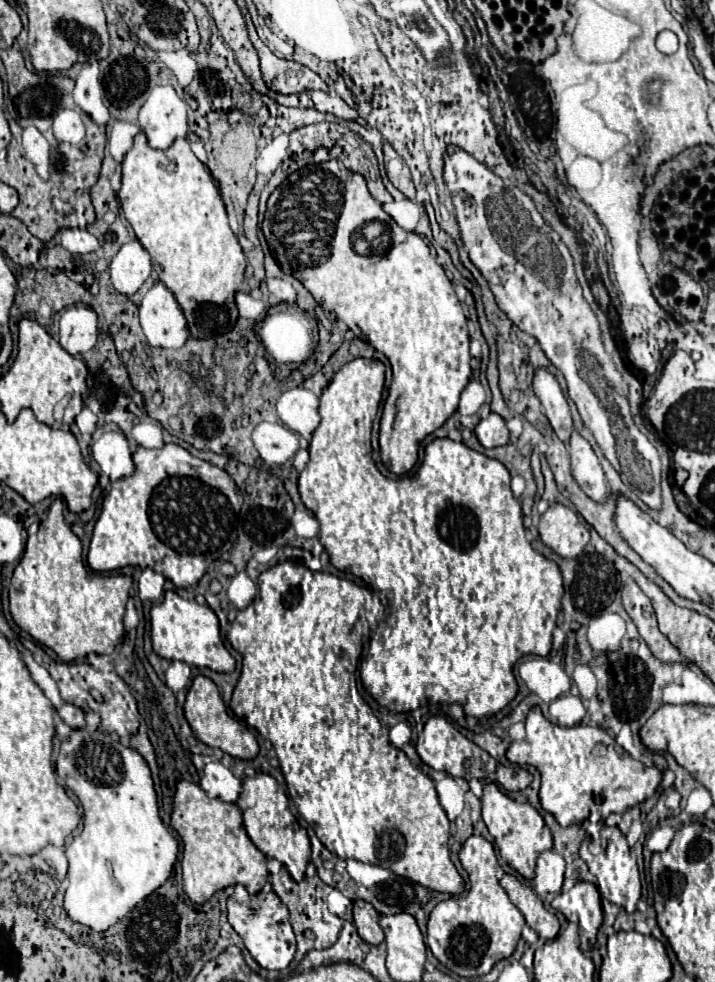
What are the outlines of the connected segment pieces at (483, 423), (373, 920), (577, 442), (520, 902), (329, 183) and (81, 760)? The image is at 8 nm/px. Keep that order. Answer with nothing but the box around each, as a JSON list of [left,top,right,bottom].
[[474,412,510,448],[354,900,384,946],[568,432,610,504],[500,874,560,938],[262,160,472,472],[56,730,178,932]]

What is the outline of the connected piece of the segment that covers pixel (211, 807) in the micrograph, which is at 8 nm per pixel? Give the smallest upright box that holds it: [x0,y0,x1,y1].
[170,780,268,904]

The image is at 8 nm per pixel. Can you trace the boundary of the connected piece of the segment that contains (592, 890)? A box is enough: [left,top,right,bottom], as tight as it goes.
[552,880,602,952]

